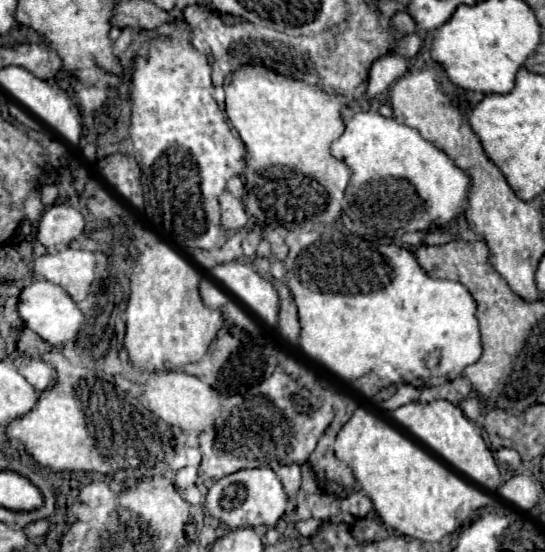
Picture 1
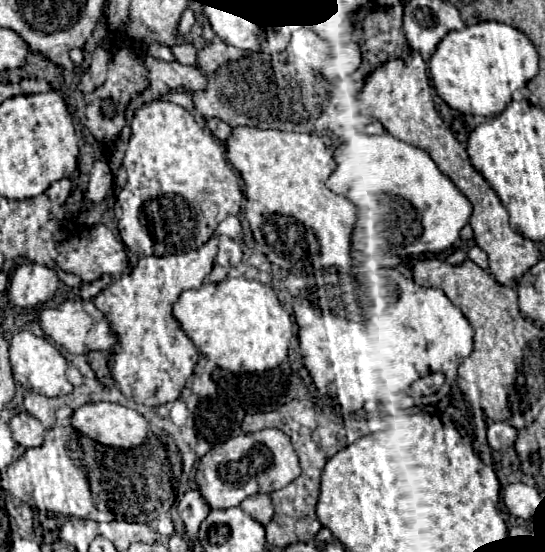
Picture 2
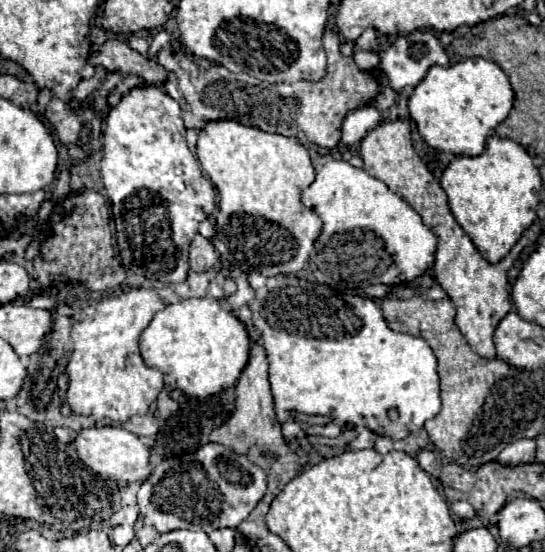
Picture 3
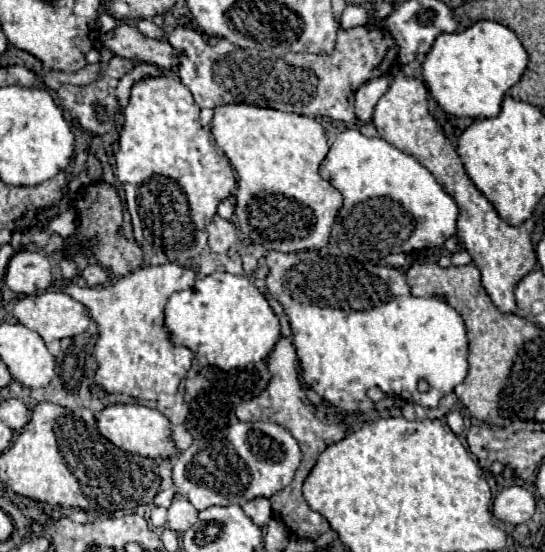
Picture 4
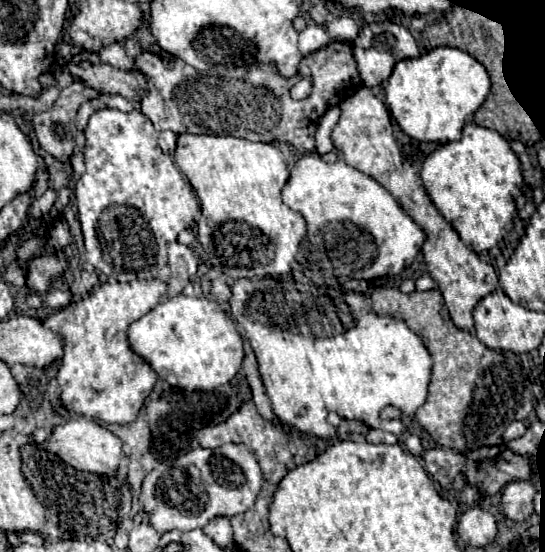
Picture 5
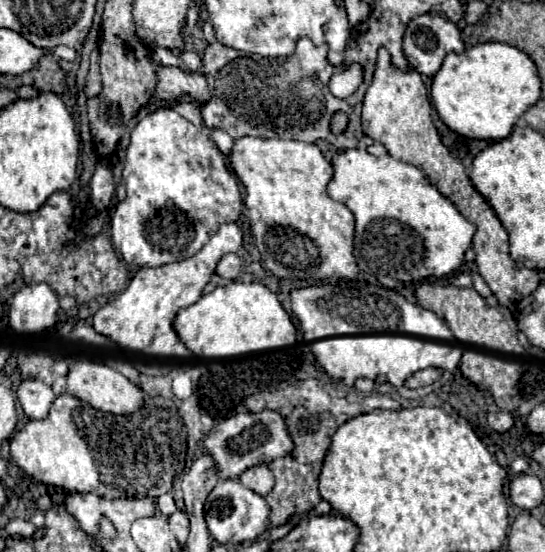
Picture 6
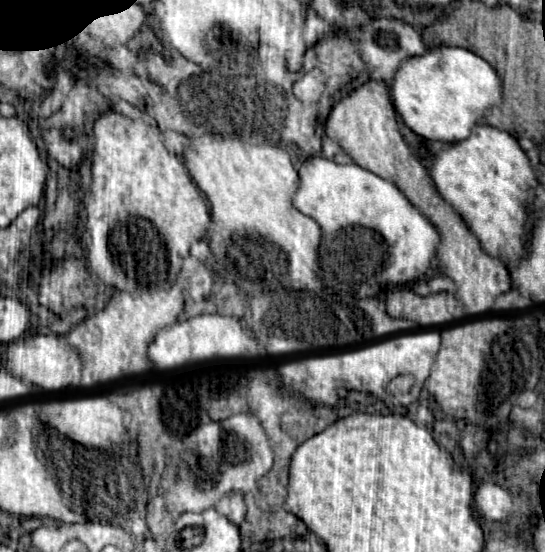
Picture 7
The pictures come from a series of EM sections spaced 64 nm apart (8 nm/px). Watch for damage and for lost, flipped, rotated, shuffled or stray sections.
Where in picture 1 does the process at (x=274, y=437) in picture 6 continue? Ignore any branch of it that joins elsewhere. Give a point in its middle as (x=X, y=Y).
(x=273, y=426)

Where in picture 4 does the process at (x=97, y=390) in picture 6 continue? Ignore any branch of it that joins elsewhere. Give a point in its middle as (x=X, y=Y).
(x=143, y=431)

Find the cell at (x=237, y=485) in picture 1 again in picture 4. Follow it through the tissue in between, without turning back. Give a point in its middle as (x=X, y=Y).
(x=224, y=534)

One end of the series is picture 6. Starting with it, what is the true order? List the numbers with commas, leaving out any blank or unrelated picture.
6, 2, 7, 5, 4, 3, 1

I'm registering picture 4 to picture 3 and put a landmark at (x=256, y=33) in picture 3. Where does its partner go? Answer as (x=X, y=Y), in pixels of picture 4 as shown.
(x=262, y=7)

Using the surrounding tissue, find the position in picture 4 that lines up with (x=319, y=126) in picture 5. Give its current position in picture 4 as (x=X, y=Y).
(x=360, y=103)

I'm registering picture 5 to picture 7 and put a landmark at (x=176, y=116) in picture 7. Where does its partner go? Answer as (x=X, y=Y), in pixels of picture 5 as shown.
(x=171, y=116)

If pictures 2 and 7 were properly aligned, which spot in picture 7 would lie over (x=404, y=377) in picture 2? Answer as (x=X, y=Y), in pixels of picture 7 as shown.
(x=375, y=378)

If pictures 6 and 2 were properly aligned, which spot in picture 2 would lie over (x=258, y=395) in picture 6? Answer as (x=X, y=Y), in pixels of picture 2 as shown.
(x=258, y=418)

